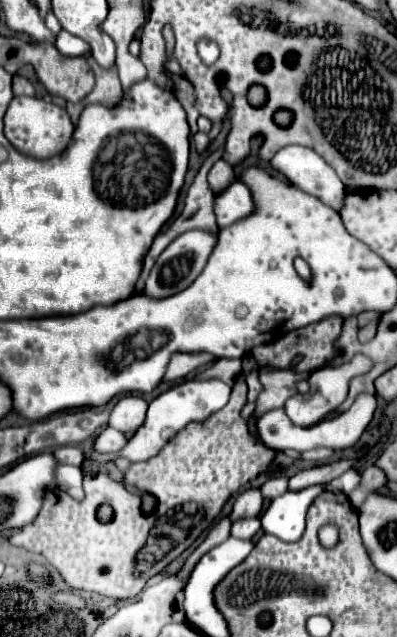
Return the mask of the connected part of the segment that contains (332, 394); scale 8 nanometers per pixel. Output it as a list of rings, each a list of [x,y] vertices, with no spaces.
[[[356,353],[352,361],[344,363],[344,365],[338,365],[338,367],[322,367],[318,371],[314,371],[310,377],[308,377],[308,385],[310,385],[310,391],[306,395],[294,395],[290,397],[286,403],[284,403],[284,411],[286,415],[292,419],[292,423],[300,425],[300,427],[312,427],[316,423],[320,423],[328,413],[332,413],[344,399],[346,399],[346,393],[348,393],[348,383],[352,377],[356,375],[362,375],[366,373],[368,369],[372,367],[370,359],[362,353]]]

